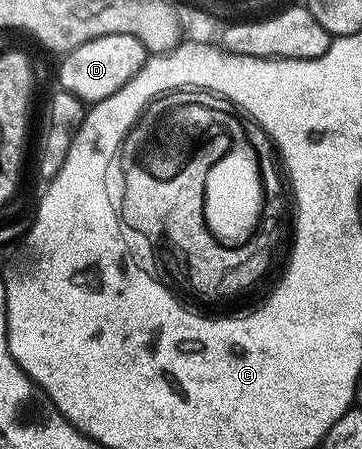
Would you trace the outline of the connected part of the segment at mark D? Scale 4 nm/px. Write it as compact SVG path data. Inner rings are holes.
M105 35L72 49L59 65L62 92L72 93L84 103L94 103L113 95L147 62L147 48L133 35Z

